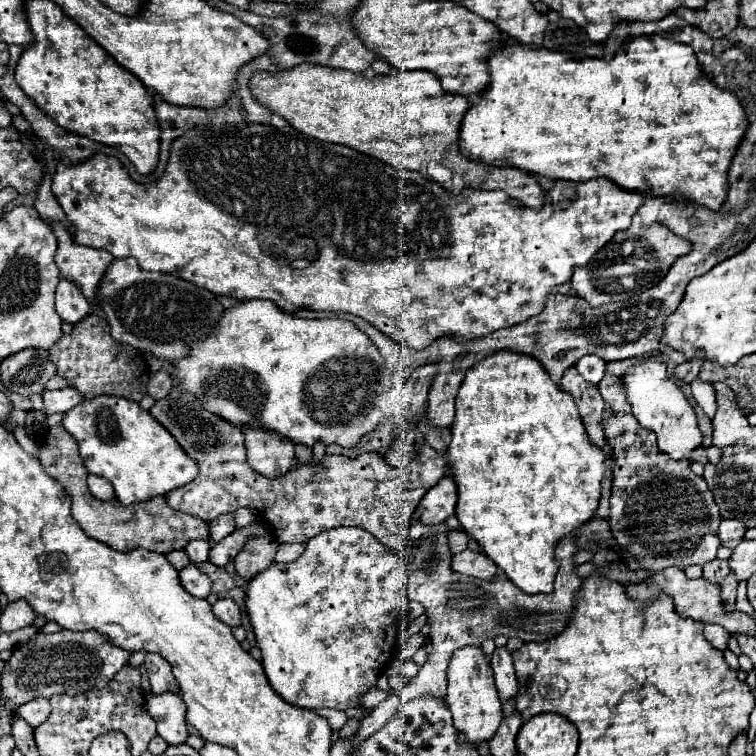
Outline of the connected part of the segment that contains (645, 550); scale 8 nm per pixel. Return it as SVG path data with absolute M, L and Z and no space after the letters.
M633 414L605 416L603 428L615 462L609 526L617 544L647 572L669 566L685 570L691 564L711 562L721 546L717 536L721 516L707 482L691 472L689 460L669 460L657 448L653 432L643 428Z

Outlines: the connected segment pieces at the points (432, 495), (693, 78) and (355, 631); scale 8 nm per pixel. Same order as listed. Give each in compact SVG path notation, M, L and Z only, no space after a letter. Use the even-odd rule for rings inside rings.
M443 476L437 486L433 486L421 500L417 508L417 516L421 522L435 526L445 522L453 512L457 504L457 486L451 480L451 476Z
M641 36L623 44L623 48L611 60L587 58L587 60L571 60L569 56L561 56L559 52L551 52L545 48L529 48L529 46L503 46L489 58L491 68L491 84L483 92L481 102L475 104L463 118L461 134L459 134L459 150L463 156L475 162L485 162L499 168L519 168L529 174L547 176L551 180L571 180L571 182L587 182L591 178L607 178L615 182L623 190L643 192L645 196L661 196L669 198L675 204L695 202L713 212L719 212L727 200L729 180L727 172L731 168L733 156L743 142L745 130L749 126L749 118L739 102L739 98L731 90L719 88L715 82L703 76L703 70L697 62L697 56L691 46L667 40L663 36Z
M333 528L329 532L321 532L319 536L315 536L313 540L307 542L305 552L295 562L289 562L289 564L275 562L271 568L257 574L247 584L247 600L245 600L257 644L263 652L263 668L265 668L271 688L285 702L289 702L297 708L307 708L307 710L317 710L317 708L347 710L347 708L359 706L359 698L375 686L377 678L381 676L381 672L385 670L385 666L389 662L389 652L395 644L395 624L393 622L407 608L407 602L409 600L407 600L407 568L405 568L405 564L401 562L401 558L397 554L393 554L387 546L383 546L379 540L375 540L375 536L371 536L369 532L365 532L361 528Z

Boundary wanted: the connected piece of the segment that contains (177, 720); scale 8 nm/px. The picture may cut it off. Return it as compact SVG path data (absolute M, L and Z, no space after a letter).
M177 694L153 696L147 698L147 712L157 722L157 736L161 736L169 746L185 744L189 730L187 730L187 708Z

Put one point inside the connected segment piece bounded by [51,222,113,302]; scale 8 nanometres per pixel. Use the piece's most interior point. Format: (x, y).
(83, 266)

